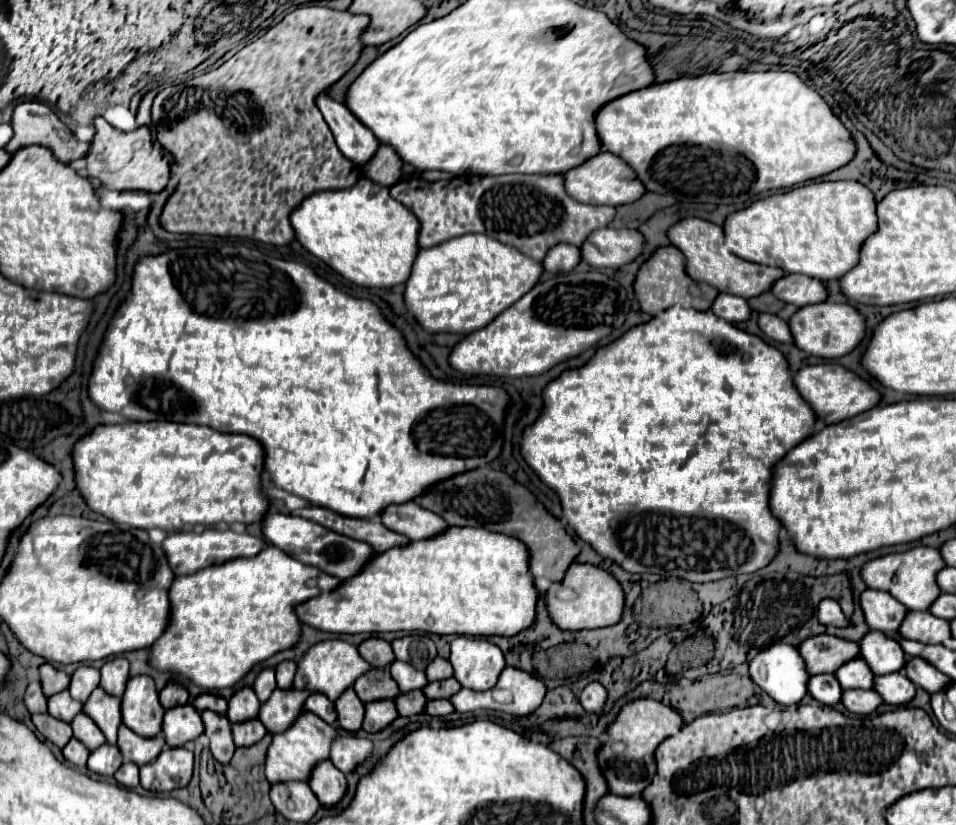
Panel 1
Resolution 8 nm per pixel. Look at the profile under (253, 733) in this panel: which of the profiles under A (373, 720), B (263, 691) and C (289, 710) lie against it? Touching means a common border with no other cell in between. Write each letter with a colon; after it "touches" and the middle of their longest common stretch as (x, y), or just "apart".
A: apart
B: apart
C: touches (263, 724)

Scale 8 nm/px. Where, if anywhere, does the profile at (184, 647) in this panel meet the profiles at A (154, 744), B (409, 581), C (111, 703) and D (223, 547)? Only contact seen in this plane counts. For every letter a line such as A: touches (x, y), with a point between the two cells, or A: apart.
A: apart
B: touches (312, 598)
C: apart
D: touches (223, 562)

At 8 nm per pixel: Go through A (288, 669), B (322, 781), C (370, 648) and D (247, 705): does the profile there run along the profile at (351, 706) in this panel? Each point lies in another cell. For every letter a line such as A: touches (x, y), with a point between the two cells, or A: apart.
A: apart
B: apart
C: apart
D: apart

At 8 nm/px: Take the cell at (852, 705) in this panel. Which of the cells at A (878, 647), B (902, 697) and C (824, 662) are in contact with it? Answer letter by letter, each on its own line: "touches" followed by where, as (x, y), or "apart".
A: apart
B: touches (879, 695)
C: apart

